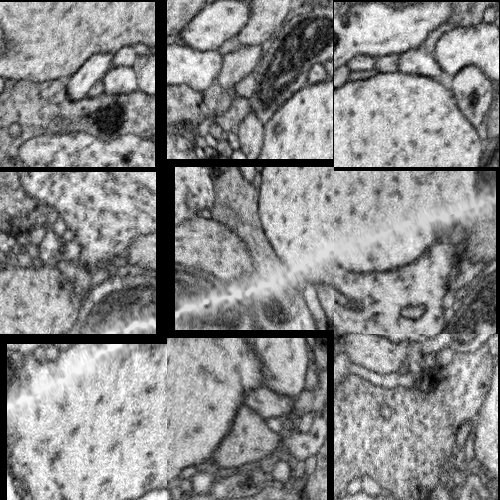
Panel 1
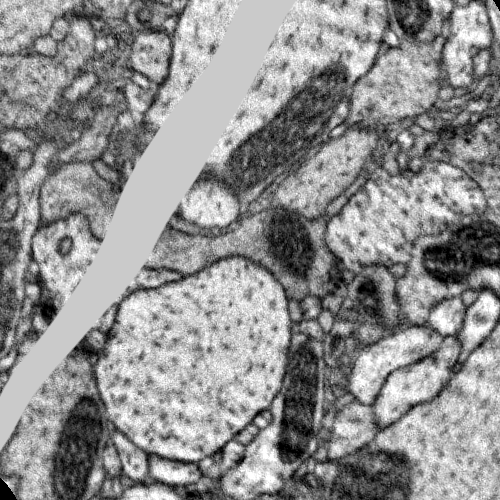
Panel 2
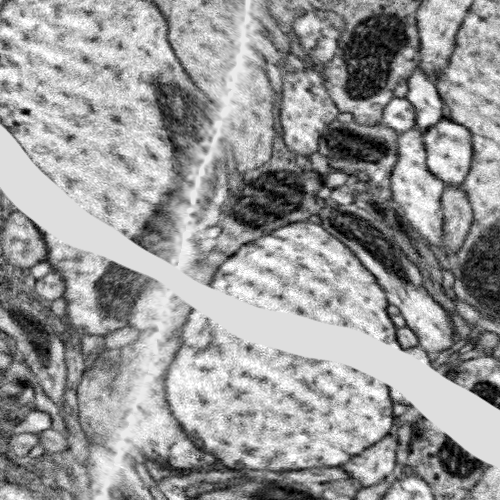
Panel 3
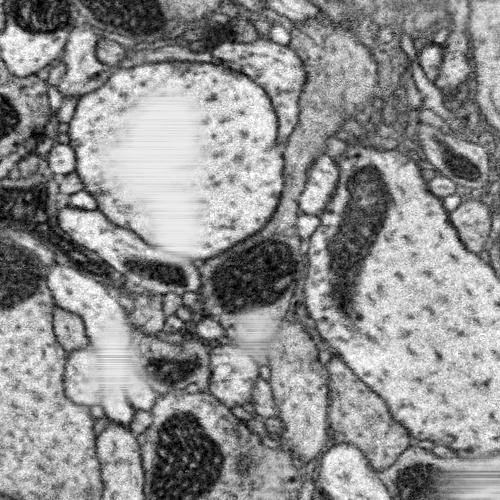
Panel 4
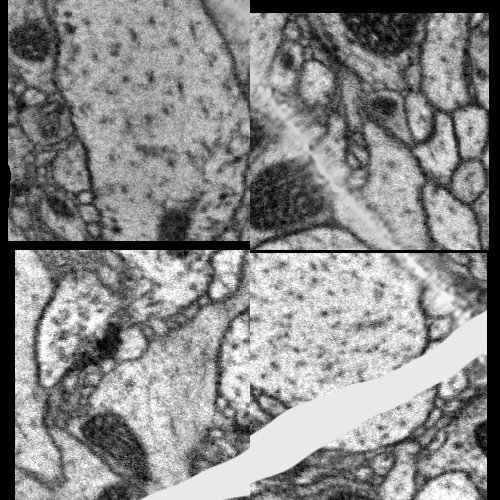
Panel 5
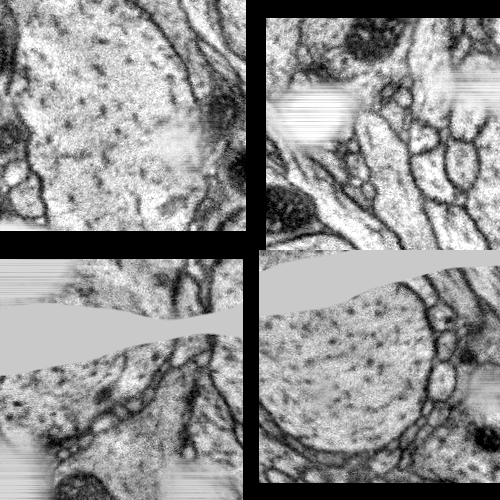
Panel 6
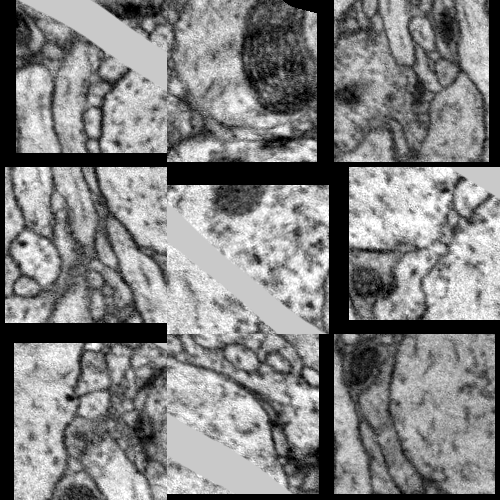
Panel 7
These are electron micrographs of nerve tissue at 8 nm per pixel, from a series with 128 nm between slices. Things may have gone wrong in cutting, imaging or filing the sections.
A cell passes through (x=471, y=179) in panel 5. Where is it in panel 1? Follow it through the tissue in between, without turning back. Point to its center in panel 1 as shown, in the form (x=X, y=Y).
(x=266, y=10)

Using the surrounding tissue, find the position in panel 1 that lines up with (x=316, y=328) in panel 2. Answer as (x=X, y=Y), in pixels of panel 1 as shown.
(x=240, y=137)

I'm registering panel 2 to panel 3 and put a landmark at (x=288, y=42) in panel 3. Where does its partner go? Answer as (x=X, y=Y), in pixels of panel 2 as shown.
(x=420, y=171)

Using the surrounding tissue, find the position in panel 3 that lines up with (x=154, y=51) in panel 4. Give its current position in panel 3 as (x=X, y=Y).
(x=289, y=478)

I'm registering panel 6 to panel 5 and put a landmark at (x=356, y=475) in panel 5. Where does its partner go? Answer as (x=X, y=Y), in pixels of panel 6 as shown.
(x=349, y=477)

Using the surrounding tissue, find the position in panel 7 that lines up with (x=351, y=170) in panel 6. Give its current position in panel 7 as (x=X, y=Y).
(x=112, y=301)

